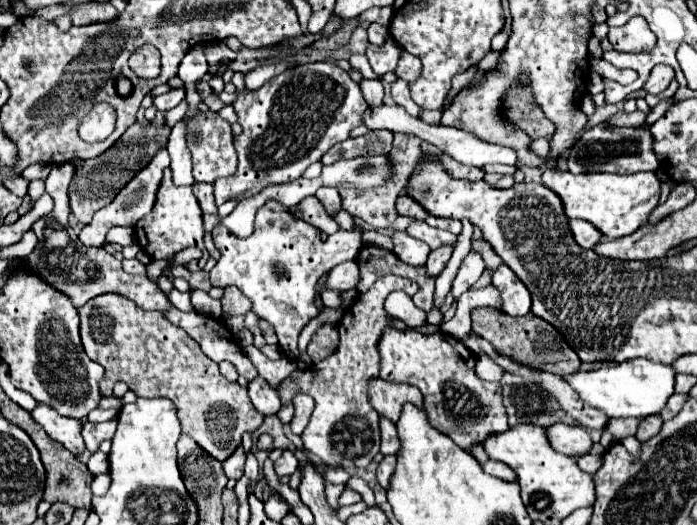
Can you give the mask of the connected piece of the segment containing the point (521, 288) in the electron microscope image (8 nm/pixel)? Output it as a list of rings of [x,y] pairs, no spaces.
[[[501,264],[493,272],[491,284],[499,290],[503,300],[501,310],[505,310],[509,316],[525,316],[531,310],[529,290],[521,280],[517,280],[517,276],[513,276],[513,270],[507,268],[505,264]]]

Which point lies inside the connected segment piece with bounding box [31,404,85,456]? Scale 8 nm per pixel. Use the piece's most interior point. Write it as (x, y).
(67, 431)

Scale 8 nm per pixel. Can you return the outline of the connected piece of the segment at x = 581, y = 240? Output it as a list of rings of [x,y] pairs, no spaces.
[[[569,220],[569,226],[573,228],[573,236],[581,248],[595,248],[603,240],[603,234],[585,220]]]

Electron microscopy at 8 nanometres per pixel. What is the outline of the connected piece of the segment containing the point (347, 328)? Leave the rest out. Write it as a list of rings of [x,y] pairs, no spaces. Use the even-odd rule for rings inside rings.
[[[381,276],[365,294],[359,294],[357,302],[345,312],[343,320],[339,322],[339,346],[333,354],[329,354],[325,360],[313,364],[307,370],[295,370],[285,380],[281,380],[277,392],[281,401],[281,406],[293,400],[296,394],[309,394],[315,400],[315,410],[311,414],[311,420],[307,428],[303,430],[303,446],[311,454],[319,456],[323,464],[343,468],[343,470],[353,470],[353,468],[367,468],[373,460],[373,456],[379,452],[379,414],[377,410],[369,404],[365,396],[365,380],[371,376],[379,374],[379,356],[377,356],[377,340],[385,326],[391,326],[389,314],[383,308],[383,302],[389,292],[393,290],[405,290],[409,296],[417,292],[417,284],[411,282],[409,278],[401,276]]]

